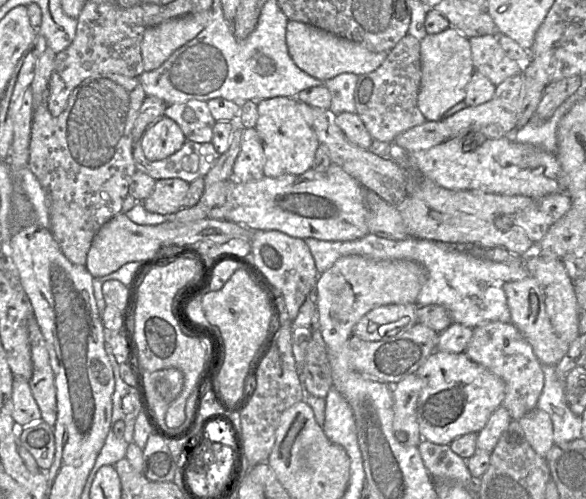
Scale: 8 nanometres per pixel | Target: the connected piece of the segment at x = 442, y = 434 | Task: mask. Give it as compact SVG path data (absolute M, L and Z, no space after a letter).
M435 350L416 374L422 381L417 402L421 440L435 444L450 445L462 435L479 433L505 397L505 383L488 369L470 360L464 352Z

